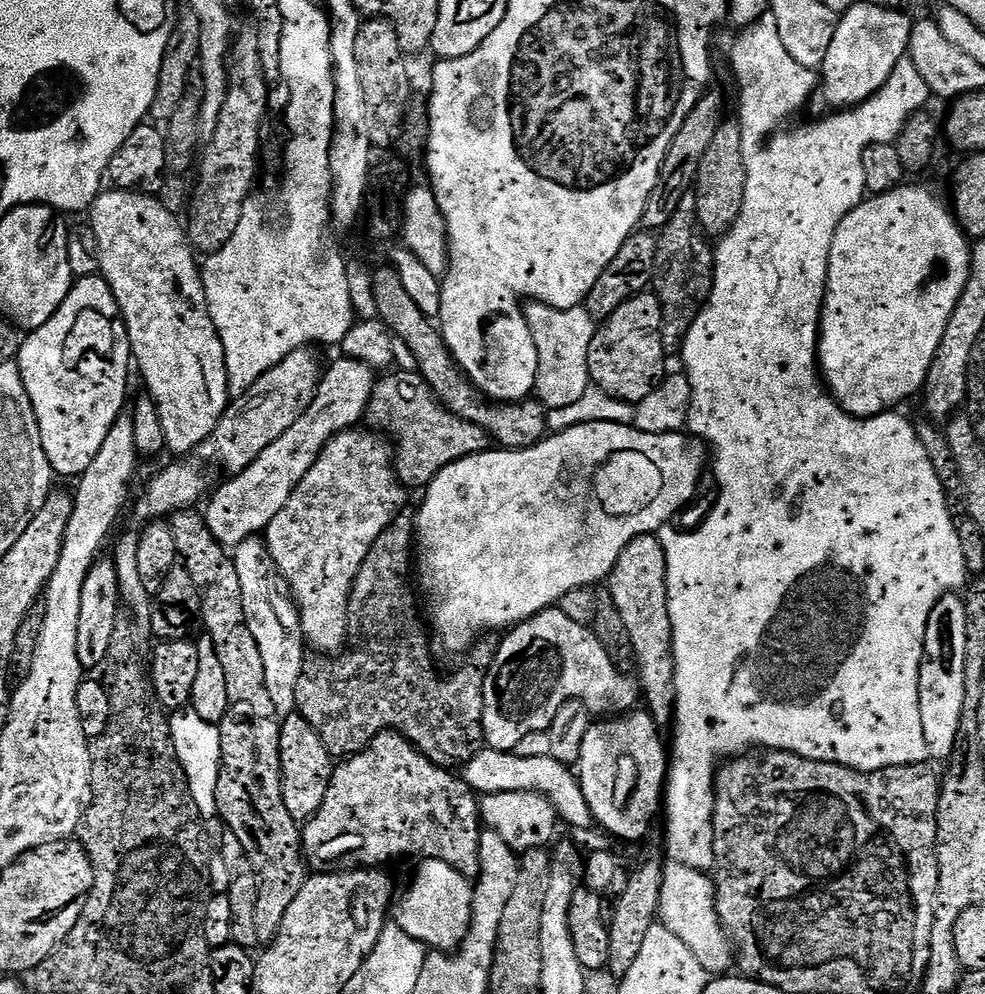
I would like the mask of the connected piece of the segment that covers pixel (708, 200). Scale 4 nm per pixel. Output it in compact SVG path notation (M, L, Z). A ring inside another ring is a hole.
M728 118L718 126L718 134L714 134L710 150L706 150L706 158L700 160L694 185L698 220L705 236L719 238L732 229L738 214L742 214L745 194L746 162L742 150L742 129L739 119Z

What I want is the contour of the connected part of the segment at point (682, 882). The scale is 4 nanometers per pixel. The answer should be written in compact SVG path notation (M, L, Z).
M688 864L663 865L662 892L659 919L681 940L690 946L694 958L702 962L710 974L728 974L734 968L732 937L722 926L716 913L716 886L711 875L699 872Z

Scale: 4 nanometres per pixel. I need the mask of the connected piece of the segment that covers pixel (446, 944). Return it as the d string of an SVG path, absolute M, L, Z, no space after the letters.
M441 860L419 861L420 869L412 876L408 889L399 893L394 904L394 923L412 939L432 950L452 950L463 939L472 916L469 877Z

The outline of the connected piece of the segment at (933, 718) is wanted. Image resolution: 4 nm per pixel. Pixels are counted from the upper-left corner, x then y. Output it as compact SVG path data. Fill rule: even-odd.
M960 594L943 596L934 606L926 628L924 661L920 667L920 713L922 734L926 734L929 753L940 760L946 759L945 761L957 751L960 739L962 710L966 702L967 629L968 615L964 596Z

